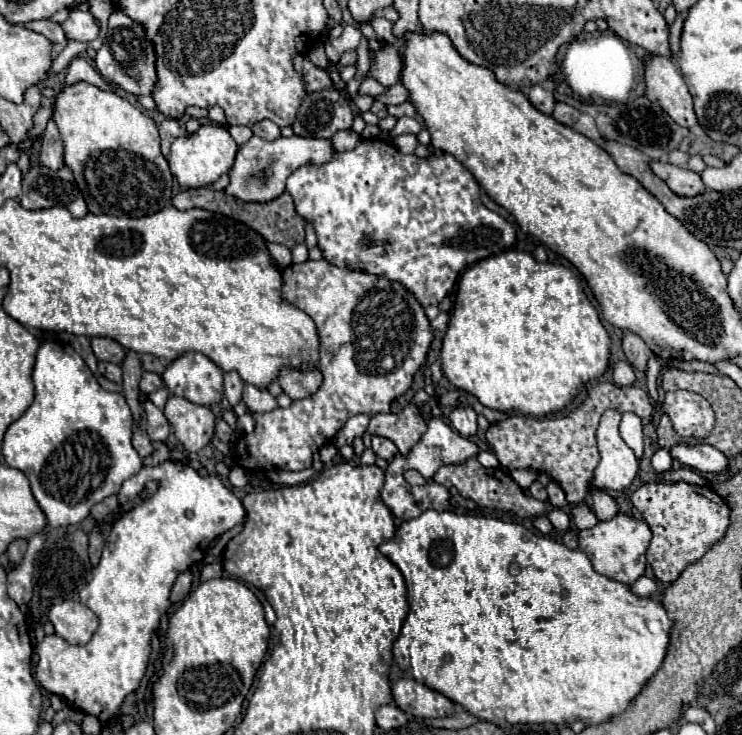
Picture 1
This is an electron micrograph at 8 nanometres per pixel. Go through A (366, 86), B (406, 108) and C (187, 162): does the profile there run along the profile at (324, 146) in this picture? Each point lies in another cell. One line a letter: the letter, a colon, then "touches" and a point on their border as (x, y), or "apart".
A: apart
B: apart
C: touches (233, 159)

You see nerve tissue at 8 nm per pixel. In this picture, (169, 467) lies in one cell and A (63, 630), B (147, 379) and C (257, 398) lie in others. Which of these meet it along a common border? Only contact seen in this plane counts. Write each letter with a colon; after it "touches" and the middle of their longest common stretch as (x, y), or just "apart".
A: touches (95, 629)
B: apart
C: apart

